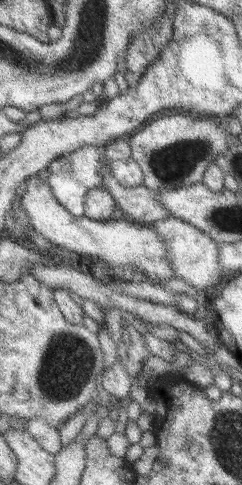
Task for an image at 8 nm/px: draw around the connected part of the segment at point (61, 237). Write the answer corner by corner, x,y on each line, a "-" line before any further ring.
37,175
28,177
19,192
17,204
26,216
28,225
54,247
64,248
82,257
91,257
112,268
133,268
137,274
145,277
144,281
151,283
173,278
165,258
165,248
150,226
136,225
133,220
127,220
121,215
116,215
107,222
71,216
58,205
47,183
40,180

